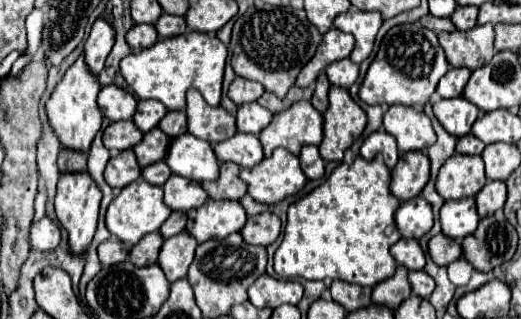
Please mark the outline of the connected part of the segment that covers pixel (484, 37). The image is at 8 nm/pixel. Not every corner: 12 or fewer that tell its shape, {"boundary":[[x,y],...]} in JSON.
{"boundary":[[493,25],[437,33],[451,67],[471,71],[493,55]]}

